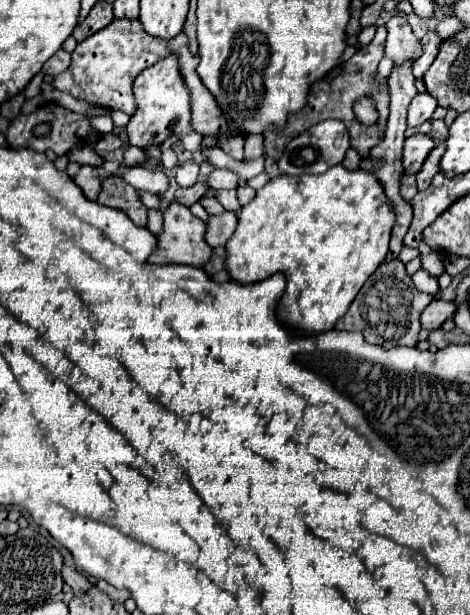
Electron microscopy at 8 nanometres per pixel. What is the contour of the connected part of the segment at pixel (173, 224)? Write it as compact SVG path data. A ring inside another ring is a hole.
M179 203L165 209L163 229L155 237L157 249L167 251L165 263L203 267L211 255L211 247L205 243L205 223Z

